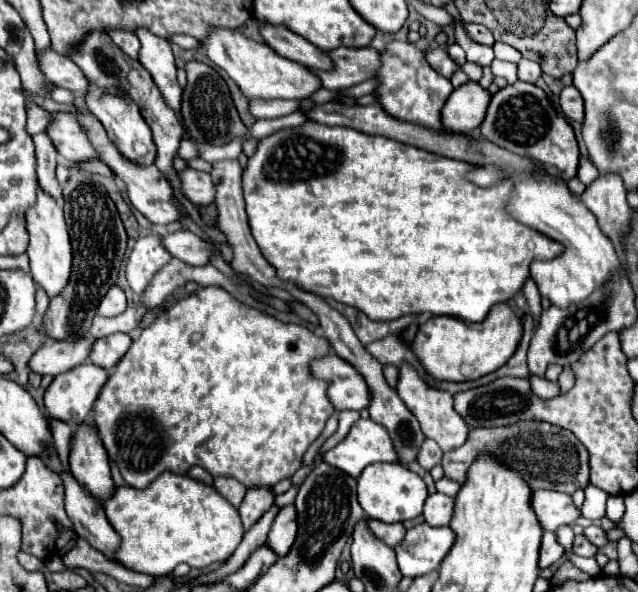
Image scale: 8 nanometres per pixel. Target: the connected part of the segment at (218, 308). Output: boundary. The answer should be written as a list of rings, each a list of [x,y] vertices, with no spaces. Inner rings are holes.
[[[200,287],[192,295],[186,295],[186,297],[178,299],[172,307],[162,311],[156,317],[156,321],[152,325],[144,327],[140,337],[132,341],[128,353],[120,359],[114,373],[108,377],[106,385],[102,387],[102,391],[98,395],[98,405],[94,407],[94,413],[92,413],[92,419],[98,425],[102,443],[106,447],[110,459],[114,459],[114,463],[118,465],[124,481],[130,487],[144,489],[160,473],[164,473],[164,471],[186,473],[192,465],[204,467],[212,477],[218,477],[218,475],[236,477],[246,487],[252,487],[252,485],[274,487],[280,479],[292,477],[300,469],[302,455],[318,439],[318,435],[322,433],[328,417],[336,411],[330,405],[330,399],[328,399],[330,381],[316,379],[312,375],[312,367],[310,367],[314,359],[322,359],[322,357],[326,357],[330,353],[332,353],[330,341],[326,341],[324,335],[318,335],[316,331],[310,331],[308,327],[298,325],[298,323],[282,323],[282,321],[274,319],[272,315],[268,315],[268,313],[264,313],[260,309],[254,309],[254,307],[250,307],[246,303],[240,303],[230,293],[226,293],[226,289]]]

